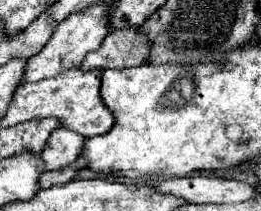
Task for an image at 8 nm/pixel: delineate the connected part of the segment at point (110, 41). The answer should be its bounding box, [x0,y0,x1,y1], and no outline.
[81,28,149,70]

